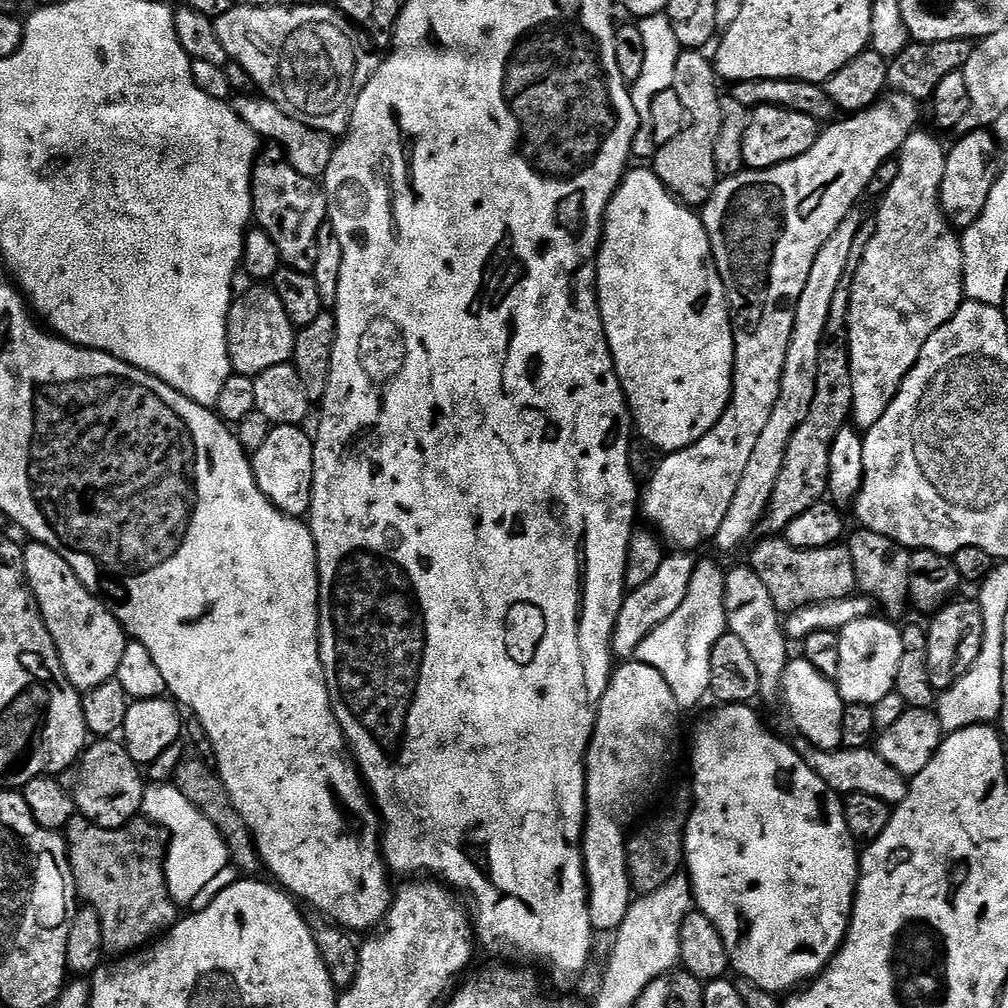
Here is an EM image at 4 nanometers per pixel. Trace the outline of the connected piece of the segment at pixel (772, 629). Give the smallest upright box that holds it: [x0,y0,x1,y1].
[727,567,788,681]

